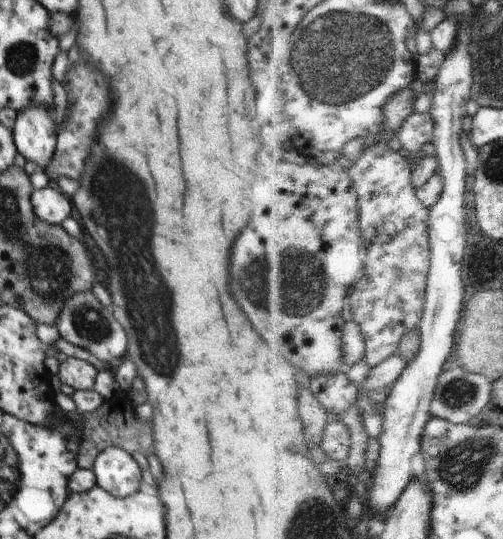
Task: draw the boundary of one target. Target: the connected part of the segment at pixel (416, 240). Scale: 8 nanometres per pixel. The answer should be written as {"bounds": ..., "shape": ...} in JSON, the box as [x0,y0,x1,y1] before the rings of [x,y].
{"bounds":[347,89,432,370],"shape":[[[405,89],[389,101],[386,107],[388,130],[381,138],[375,140],[374,147],[367,151],[356,162],[353,168],[347,169],[356,180],[360,192],[361,218],[360,223],[368,246],[368,268],[363,280],[353,289],[350,296],[350,306],[354,320],[362,328],[367,343],[367,364],[370,370],[383,365],[393,355],[399,354],[400,346],[405,335],[420,326],[424,319],[424,310],[427,305],[428,288],[432,272],[432,238],[430,226],[431,209],[425,206],[418,197],[418,190],[413,184],[415,166],[413,158],[403,157],[389,146],[391,136],[402,129],[405,121],[415,112],[413,106],[413,90]]]}

